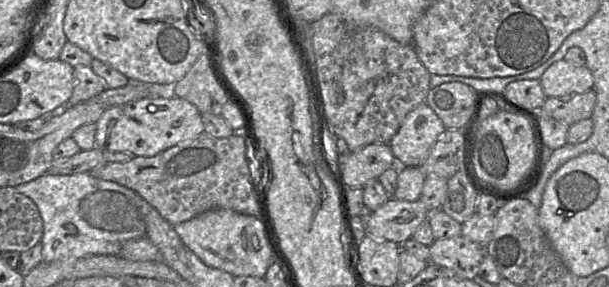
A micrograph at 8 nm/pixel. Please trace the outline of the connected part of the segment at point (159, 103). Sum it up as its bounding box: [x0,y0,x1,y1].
[95,97,204,156]

